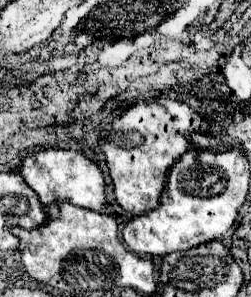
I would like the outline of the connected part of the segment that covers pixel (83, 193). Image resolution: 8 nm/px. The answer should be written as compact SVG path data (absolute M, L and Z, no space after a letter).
M46 149L46 151L32 153L24 159L20 175L36 191L50 219L60 215L60 203L64 203L64 199L70 201L72 205L100 211L100 213L106 209L104 173L100 171L100 167L94 161L90 161L82 153L66 151L66 149Z

